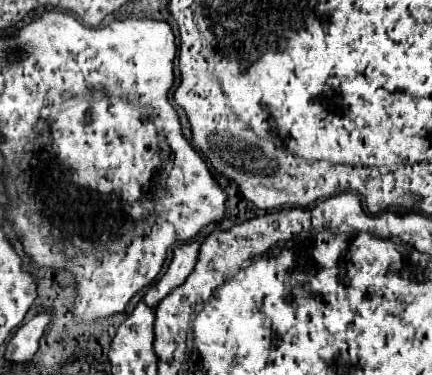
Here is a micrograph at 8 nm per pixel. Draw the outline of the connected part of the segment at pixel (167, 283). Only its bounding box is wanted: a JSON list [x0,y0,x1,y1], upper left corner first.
[144,241,202,307]

